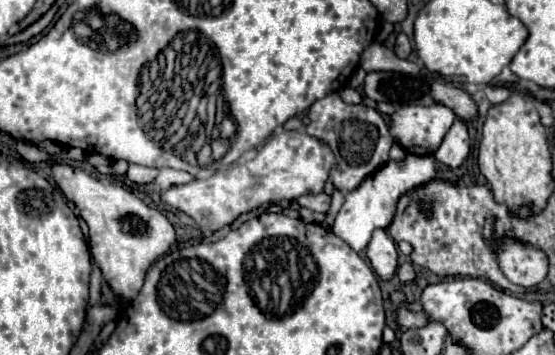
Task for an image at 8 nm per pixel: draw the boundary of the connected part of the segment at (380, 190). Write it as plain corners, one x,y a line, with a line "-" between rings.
407,155
403,161
387,161
381,169
377,169
371,177
367,177
355,191
345,195
345,203
341,211
337,213
337,219
331,227
331,231
343,239
351,249
361,251
367,247
371,241
371,233
377,227
387,227
393,221
397,201
403,193
435,179
437,169
435,169
435,157
417,157
417,155

